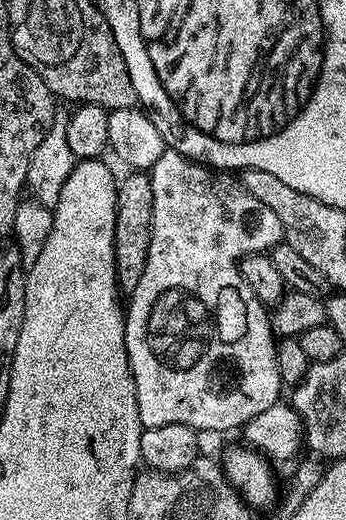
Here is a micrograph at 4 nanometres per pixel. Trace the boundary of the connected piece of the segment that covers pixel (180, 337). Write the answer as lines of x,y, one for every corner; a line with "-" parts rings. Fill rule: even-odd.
165,150
154,165
148,169
148,175
152,182
152,242
148,246
148,262
144,266
144,274
140,282
136,282
136,290
129,293
128,303
125,305
126,314
126,349
128,350
128,362
130,373
136,386
136,406
140,406
140,422
143,429
156,426
172,426
183,424
205,432
226,432
229,428
241,429
256,414
268,410
268,406
279,403
278,396
284,391
284,385
280,378
280,370
276,370
276,333
271,324
271,313
267,305
252,294
252,286
248,286
246,279
240,274
238,262
246,256
269,253
271,248
283,243
280,218
264,206
264,202
252,198
248,190
242,184
241,179
232,177
222,170
215,170
207,165
189,160
187,156
173,150

